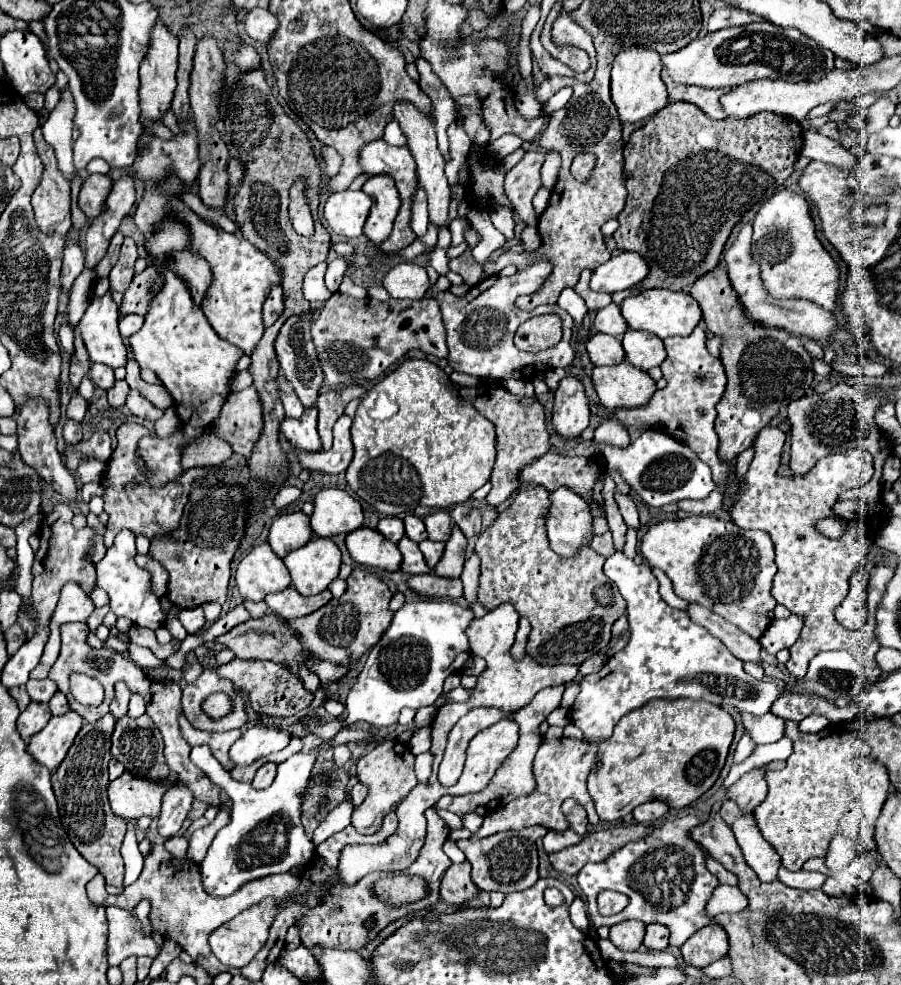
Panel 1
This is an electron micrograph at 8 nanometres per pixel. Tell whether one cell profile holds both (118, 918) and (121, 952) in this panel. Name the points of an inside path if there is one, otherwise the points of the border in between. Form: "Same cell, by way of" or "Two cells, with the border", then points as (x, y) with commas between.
Same cell, by way of (122, 936)

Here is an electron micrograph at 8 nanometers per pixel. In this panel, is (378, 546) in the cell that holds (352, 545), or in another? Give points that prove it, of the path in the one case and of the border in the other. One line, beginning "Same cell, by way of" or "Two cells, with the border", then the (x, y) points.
Same cell, by way of (365, 551)

